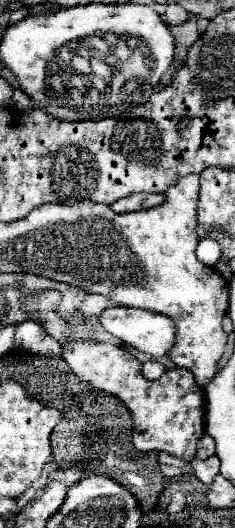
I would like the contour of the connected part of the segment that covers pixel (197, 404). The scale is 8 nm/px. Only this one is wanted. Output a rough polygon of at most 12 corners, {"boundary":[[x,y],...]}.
{"boundary":[[111,343],[63,345],[73,373],[121,399],[133,445],[183,461],[205,435],[185,367],[143,379]]}

